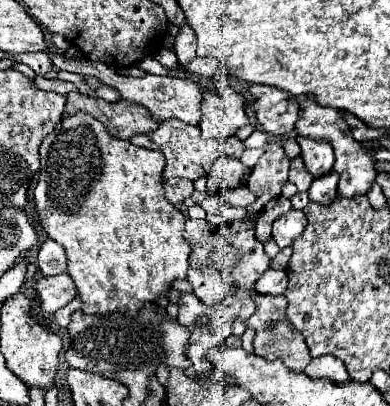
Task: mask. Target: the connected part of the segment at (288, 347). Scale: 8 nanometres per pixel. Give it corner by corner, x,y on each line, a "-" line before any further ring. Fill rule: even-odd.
252,291
252,299
256,303
256,311
250,319
244,321
244,325
256,331
256,337
254,337
256,355
260,355
268,361
280,359
286,367
302,371
310,363
312,357
310,357
310,351
304,343
304,337
286,319
286,305
288,303
282,299
282,295
262,295
262,293
256,293
256,291

